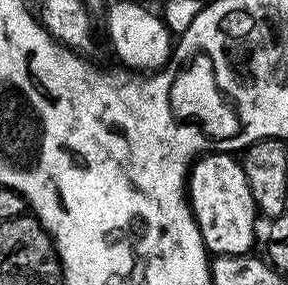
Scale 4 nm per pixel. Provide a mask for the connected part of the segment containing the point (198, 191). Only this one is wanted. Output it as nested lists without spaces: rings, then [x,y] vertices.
[[[232,153],[202,154],[189,167],[187,197],[203,236],[203,244],[210,255],[248,254],[254,249],[252,246],[257,238],[259,223],[255,196],[251,196],[251,184],[247,184],[241,163]]]

